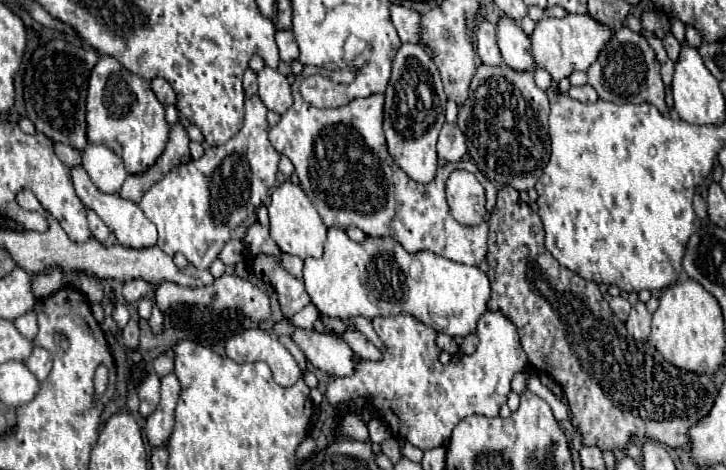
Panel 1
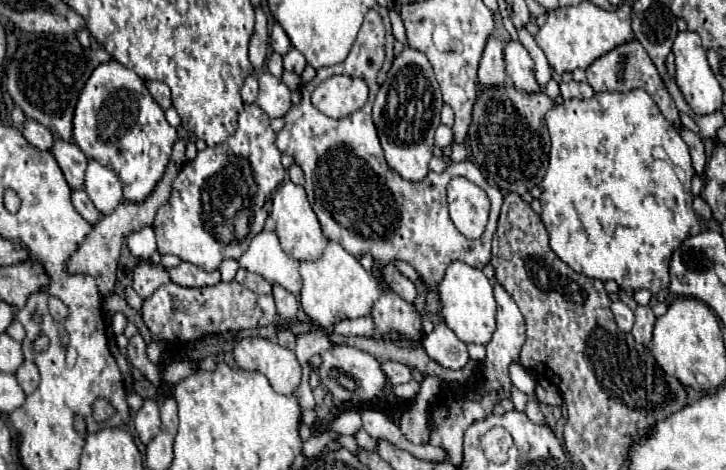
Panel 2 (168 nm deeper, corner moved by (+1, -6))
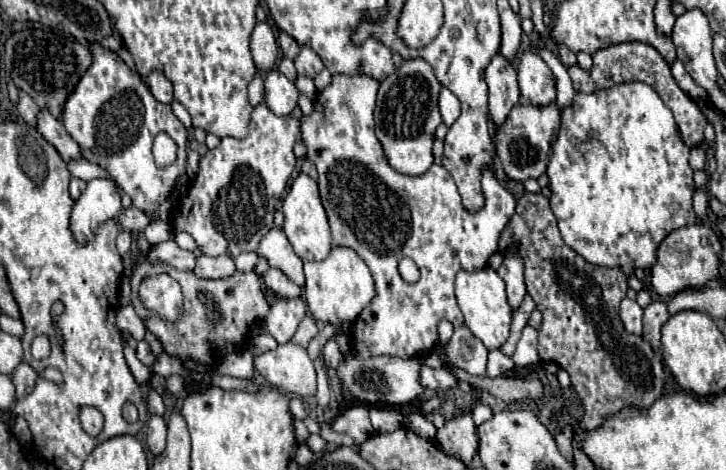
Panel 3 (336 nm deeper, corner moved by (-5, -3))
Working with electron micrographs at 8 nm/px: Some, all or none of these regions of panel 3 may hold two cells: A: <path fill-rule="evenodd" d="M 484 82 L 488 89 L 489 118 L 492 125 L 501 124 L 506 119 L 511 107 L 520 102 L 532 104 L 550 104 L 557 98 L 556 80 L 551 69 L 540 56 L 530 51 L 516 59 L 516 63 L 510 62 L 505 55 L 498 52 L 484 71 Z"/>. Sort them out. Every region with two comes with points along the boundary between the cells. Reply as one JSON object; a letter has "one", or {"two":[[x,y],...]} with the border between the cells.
{"A":{"two":[[516,63],[516,80],[522,100]]}}

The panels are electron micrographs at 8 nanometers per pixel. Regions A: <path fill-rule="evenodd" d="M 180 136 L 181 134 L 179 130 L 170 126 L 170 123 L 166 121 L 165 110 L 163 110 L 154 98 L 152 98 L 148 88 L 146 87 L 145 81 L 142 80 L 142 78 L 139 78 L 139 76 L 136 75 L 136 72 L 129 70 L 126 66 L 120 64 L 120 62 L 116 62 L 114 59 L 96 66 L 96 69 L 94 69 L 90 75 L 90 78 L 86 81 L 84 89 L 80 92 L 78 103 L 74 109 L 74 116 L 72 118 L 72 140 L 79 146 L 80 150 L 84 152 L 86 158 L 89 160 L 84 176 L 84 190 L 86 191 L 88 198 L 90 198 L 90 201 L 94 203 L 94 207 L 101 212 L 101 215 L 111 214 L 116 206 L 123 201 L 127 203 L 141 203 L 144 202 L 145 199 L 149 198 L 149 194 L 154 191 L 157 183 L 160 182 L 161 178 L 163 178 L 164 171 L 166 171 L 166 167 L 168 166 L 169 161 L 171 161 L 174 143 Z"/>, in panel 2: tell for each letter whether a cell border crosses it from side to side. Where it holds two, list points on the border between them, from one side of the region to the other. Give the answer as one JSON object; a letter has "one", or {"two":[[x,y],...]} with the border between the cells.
{"A":{"two":[[89,160],[95,159],[99,161],[116,174],[121,185],[122,201]]}}

